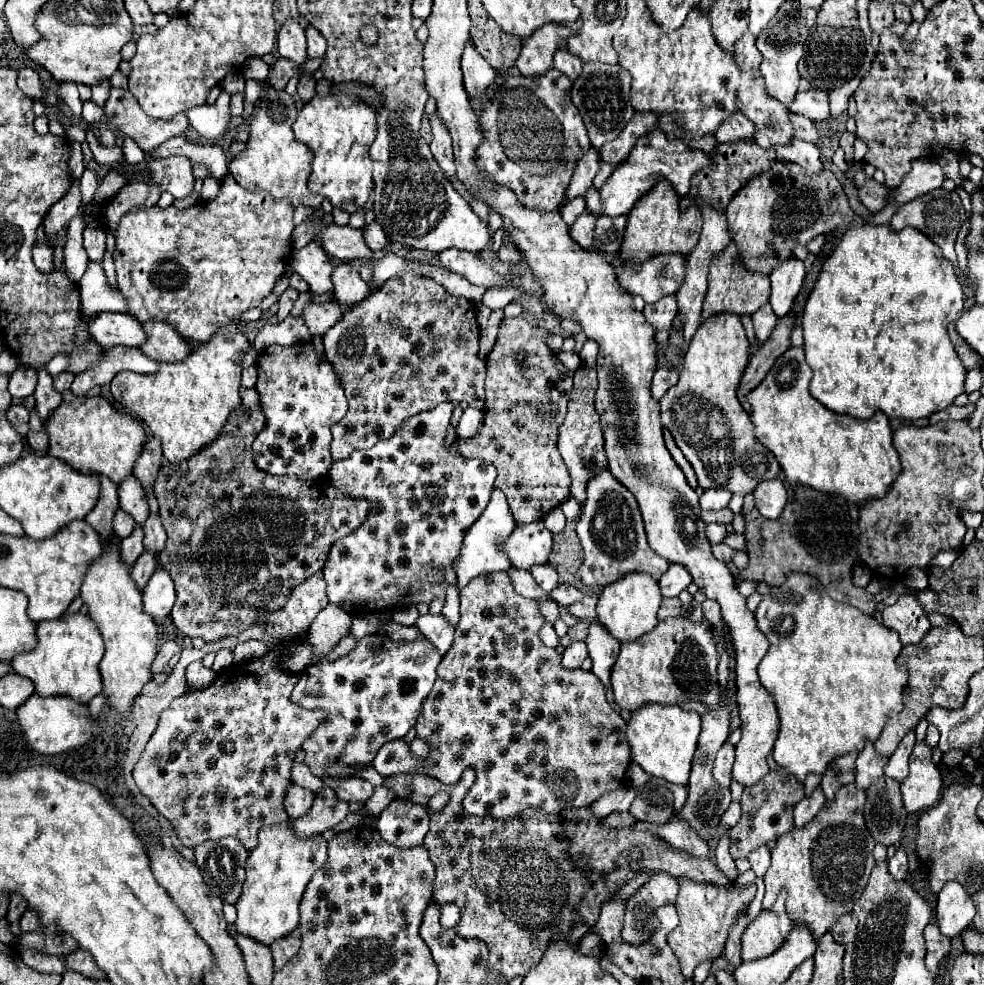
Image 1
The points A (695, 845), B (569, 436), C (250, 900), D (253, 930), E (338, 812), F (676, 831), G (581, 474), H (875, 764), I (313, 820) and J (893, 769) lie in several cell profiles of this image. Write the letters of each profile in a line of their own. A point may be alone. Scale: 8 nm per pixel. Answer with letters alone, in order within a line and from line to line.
A F
B G
C D
E I
H
J

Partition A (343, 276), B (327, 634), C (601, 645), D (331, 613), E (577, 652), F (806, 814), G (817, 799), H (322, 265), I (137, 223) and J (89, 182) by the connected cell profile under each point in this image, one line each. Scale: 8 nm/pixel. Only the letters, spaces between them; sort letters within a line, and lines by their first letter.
A
B D
C
E
F G
H
I
J

